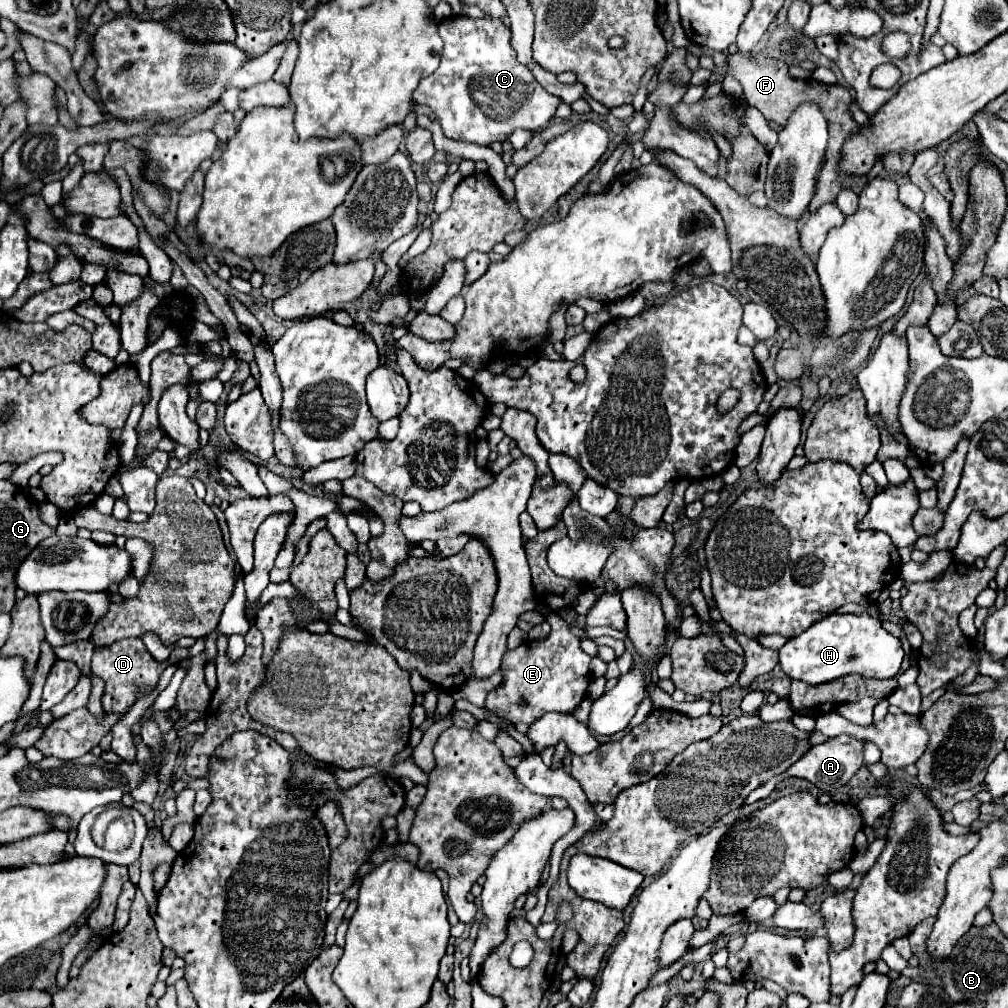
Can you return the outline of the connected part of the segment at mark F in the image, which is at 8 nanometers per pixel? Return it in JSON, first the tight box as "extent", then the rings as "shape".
{"extent":[727,54,867,210],"shape":[[[729,54],[727,56],[729,60],[729,74],[733,74],[743,90],[745,90],[745,100],[755,106],[757,110],[763,112],[763,116],[767,120],[773,120],[777,122],[781,128],[787,124],[789,116],[795,112],[795,108],[803,102],[811,102],[811,104],[817,104],[823,112],[823,116],[827,118],[829,122],[829,150],[827,150],[827,160],[825,160],[825,166],[823,166],[823,172],[821,172],[821,182],[817,184],[817,192],[811,200],[811,206],[809,210],[817,210],[817,206],[825,204],[825,202],[831,202],[835,200],[837,192],[841,188],[851,188],[853,192],[861,192],[867,184],[867,176],[855,176],[855,174],[841,174],[839,172],[839,162],[841,162],[841,148],[843,144],[861,130],[861,126],[853,120],[853,114],[849,112],[849,106],[853,102],[849,90],[841,84],[823,84],[823,82],[817,82],[813,78],[807,78],[807,80],[795,80],[789,76],[789,66],[783,62],[783,60],[775,60],[775,58],[761,58],[761,60],[755,60],[755,58],[745,58],[745,56],[739,56],[737,54]]]}

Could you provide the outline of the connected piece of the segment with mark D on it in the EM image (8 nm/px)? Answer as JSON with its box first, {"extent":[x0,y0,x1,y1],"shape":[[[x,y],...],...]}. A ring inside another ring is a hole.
{"extent":[93,638,181,712],"shape":[[[127,638],[127,640],[117,640],[109,648],[95,652],[93,654],[93,674],[101,676],[105,682],[105,692],[103,692],[103,710],[105,712],[129,712],[129,708],[143,696],[155,690],[163,670],[171,664],[177,664],[181,658],[171,656],[169,660],[155,660],[149,650],[143,646],[139,638]]]}

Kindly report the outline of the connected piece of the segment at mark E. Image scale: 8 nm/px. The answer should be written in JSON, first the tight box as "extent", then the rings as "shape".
{"extent":[487,612,589,724],"shape":[[[551,612],[546,621],[551,624],[551,634],[545,640],[527,640],[503,656],[501,672],[503,682],[487,694],[487,710],[517,724],[533,724],[547,712],[573,712],[587,692],[589,656],[579,648],[579,638],[569,632],[567,622]]]}

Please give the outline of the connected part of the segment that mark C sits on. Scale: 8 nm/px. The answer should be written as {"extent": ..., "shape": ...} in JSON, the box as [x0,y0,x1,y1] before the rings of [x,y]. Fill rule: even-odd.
{"extent":[413,16,561,146],"shape":[[[451,16],[439,24],[439,36],[445,42],[443,54],[441,54],[441,64],[439,68],[423,78],[413,92],[413,100],[417,104],[429,106],[437,120],[441,122],[443,134],[451,140],[463,140],[463,142],[473,142],[481,146],[489,146],[493,142],[505,142],[511,132],[515,130],[541,130],[545,128],[555,112],[561,100],[553,94],[549,94],[531,74],[527,66],[523,66],[517,60],[517,54],[511,46],[511,30],[505,26],[503,20],[495,18],[471,18],[469,16]]]}

